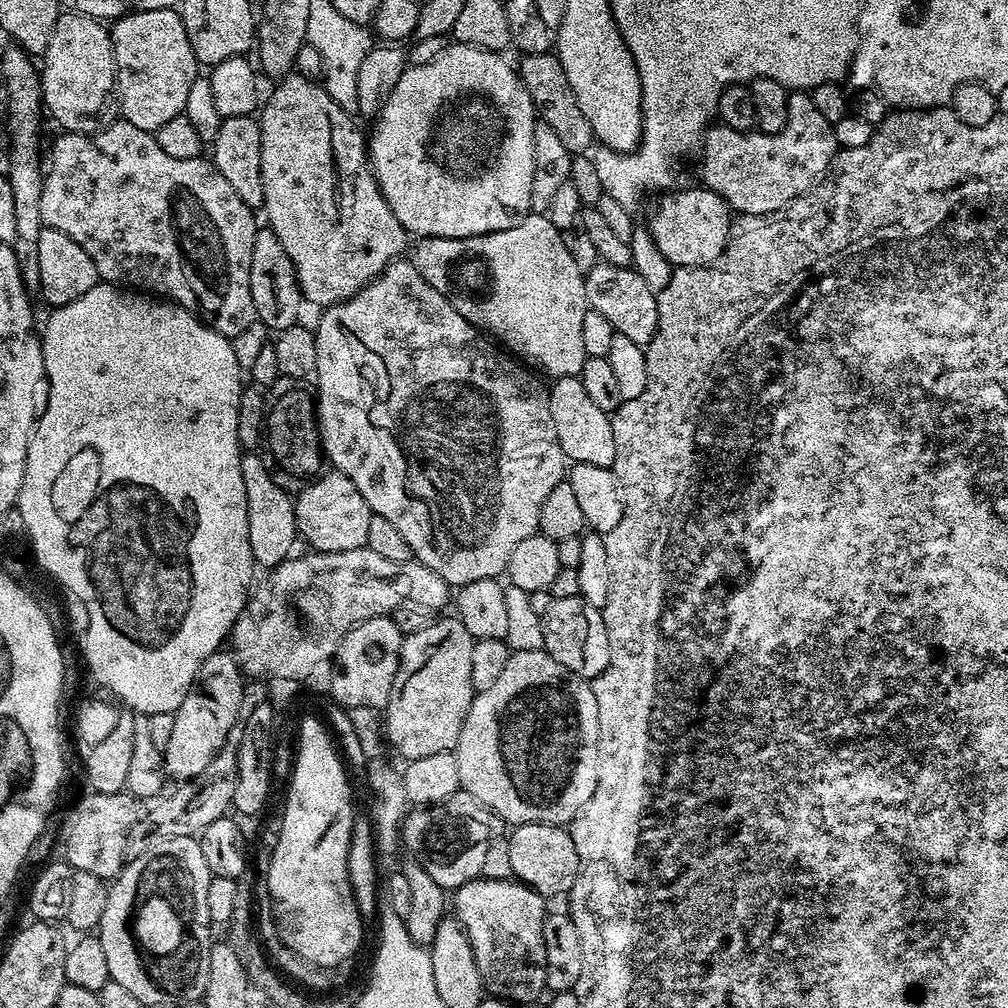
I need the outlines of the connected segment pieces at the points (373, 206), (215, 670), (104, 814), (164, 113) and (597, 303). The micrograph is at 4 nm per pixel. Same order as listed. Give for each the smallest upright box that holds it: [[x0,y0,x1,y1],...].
[[258,74,410,310],[162,650,246,781],[60,790,138,882],[111,10,198,134],[584,262,658,346]]

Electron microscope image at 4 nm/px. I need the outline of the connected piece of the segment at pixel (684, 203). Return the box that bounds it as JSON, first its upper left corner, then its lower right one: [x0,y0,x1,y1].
[646,186,734,268]

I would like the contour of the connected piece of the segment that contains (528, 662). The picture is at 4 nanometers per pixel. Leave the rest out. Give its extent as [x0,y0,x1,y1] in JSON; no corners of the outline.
[454,650,598,825]

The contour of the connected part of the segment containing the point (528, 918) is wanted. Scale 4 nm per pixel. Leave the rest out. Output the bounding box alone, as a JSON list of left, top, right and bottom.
[454,878,546,1005]

